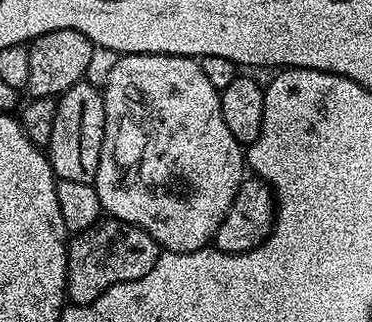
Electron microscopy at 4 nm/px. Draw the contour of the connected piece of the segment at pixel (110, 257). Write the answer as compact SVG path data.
M116 219L99 220L87 227L87 231L72 234L68 242L65 296L72 304L89 305L115 283L143 279L143 275L155 267L162 252L155 238L139 226Z

